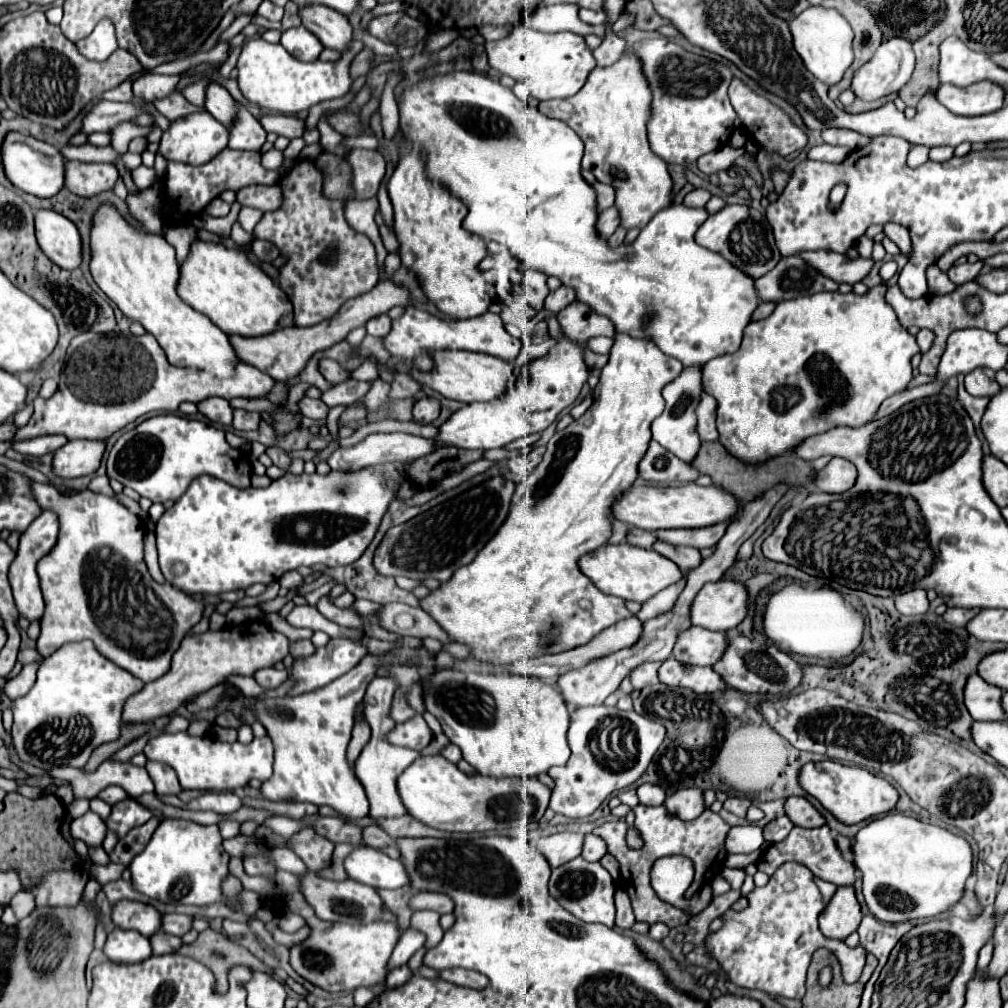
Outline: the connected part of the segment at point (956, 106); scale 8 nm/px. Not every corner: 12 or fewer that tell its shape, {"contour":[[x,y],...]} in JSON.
{"contour":[[990,80],[964,88],[944,84],[938,102],[960,116],[1004,106],[1006,88]]}

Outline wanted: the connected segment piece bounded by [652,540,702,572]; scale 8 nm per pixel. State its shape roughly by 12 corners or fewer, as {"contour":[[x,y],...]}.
{"contour":[[656,540],[654,550],[678,564],[682,572],[696,568],[702,556],[696,548]]}

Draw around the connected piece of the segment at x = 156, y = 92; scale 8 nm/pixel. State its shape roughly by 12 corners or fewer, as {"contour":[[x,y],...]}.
{"contour":[[146,74],[134,82],[134,96],[160,100],[176,90],[180,76]]}

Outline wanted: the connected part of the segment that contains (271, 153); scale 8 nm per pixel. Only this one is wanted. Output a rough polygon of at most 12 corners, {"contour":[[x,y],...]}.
{"contour":[[276,148],[261,155],[268,170],[278,170],[283,162],[282,152]]}

